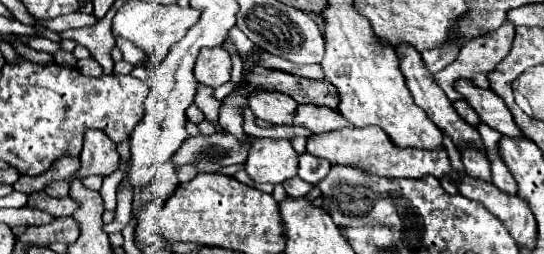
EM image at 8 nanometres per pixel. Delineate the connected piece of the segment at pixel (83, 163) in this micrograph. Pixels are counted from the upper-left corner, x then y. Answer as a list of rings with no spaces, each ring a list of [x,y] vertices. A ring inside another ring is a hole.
[[[88,131],[84,135],[84,149],[80,155],[80,169],[76,173],[78,179],[88,175],[106,177],[120,167],[120,155],[116,145],[108,139],[106,133]]]

